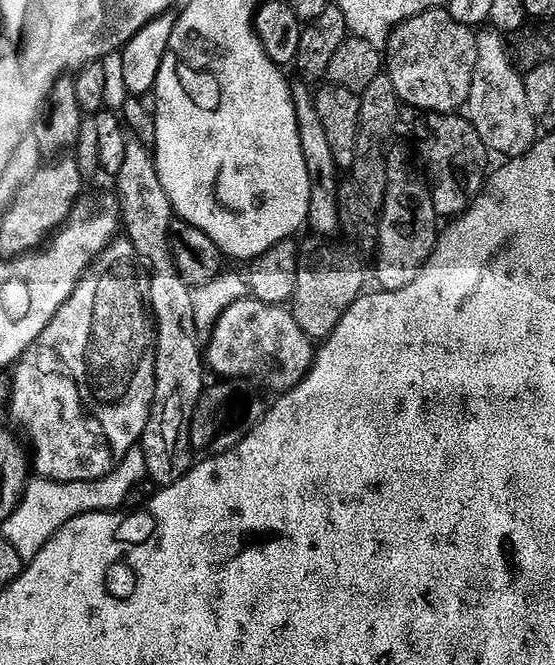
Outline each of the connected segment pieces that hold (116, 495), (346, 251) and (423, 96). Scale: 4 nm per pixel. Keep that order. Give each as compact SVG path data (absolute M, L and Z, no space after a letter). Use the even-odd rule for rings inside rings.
M137 446L124 455L124 459L117 463L114 471L101 479L65 484L39 478L29 479L20 493L16 509L2 525L2 535L6 542L10 542L10 546L14 546L18 558L31 562L44 549L46 542L50 542L50 538L54 538L54 534L62 530L62 526L86 513L117 511L122 506L120 504L127 503L133 488L146 477L145 452L143 447Z
M328 238L311 239L299 245L298 278L290 311L305 335L313 342L323 342L338 326L346 310L350 310L352 303L365 295L369 287L368 268L355 247L347 243L332 244L336 242Z
M431 8L400 25L388 40L386 75L394 82L401 101L424 114L456 114L468 103L475 63L477 33L456 22L448 10Z

